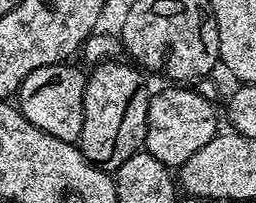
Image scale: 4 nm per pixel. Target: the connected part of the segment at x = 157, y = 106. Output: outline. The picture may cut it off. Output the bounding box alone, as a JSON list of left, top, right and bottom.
[143,86,220,170]

